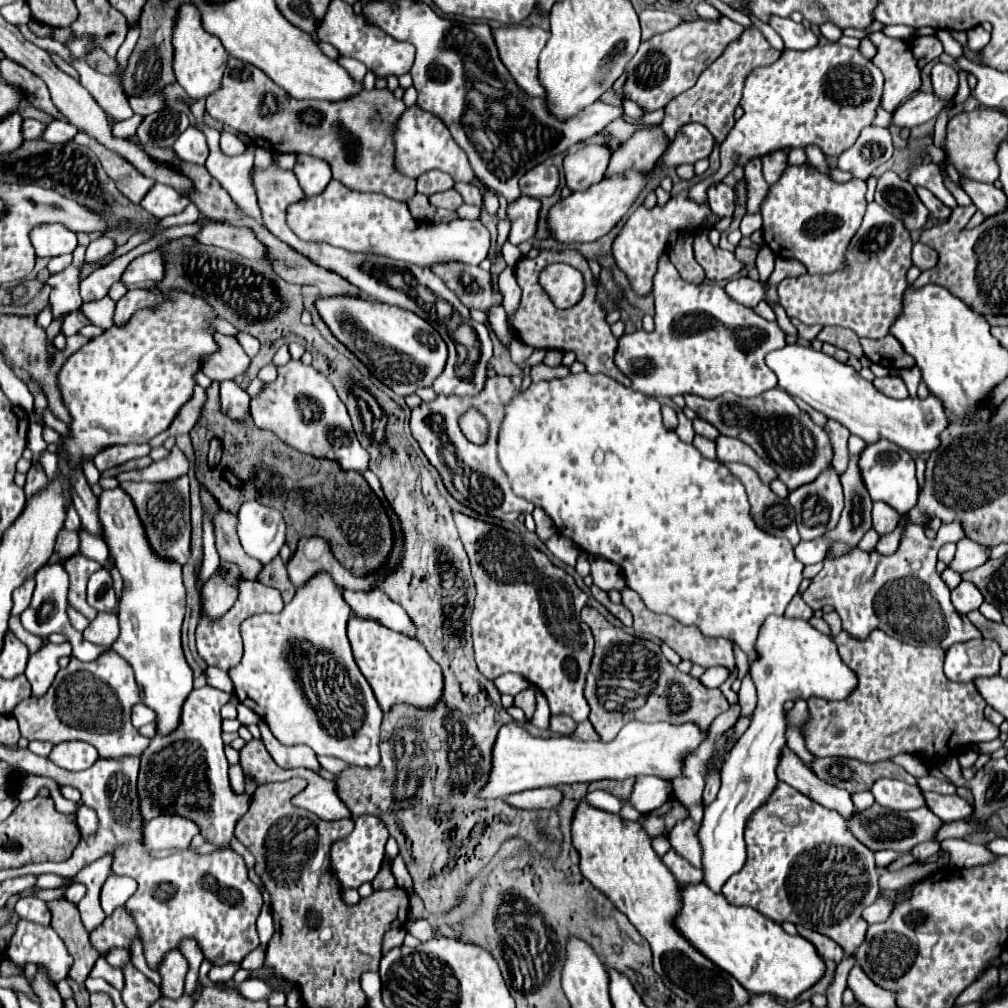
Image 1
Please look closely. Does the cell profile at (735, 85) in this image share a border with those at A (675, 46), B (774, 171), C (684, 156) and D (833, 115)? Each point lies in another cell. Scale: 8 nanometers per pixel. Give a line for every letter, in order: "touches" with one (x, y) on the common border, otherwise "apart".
A: touches (704, 69)
B: apart
C: touches (699, 123)
D: touches (751, 70)

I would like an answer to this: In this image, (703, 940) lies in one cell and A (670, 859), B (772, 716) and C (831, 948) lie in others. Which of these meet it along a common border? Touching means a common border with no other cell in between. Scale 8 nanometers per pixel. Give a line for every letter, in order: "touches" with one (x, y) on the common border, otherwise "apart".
A: touches (690, 883)
B: touches (710, 887)
C: touches (813, 945)

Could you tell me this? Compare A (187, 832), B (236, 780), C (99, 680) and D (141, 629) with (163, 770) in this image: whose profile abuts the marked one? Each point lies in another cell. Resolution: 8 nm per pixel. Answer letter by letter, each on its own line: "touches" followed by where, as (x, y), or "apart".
A: touches (179, 815)
B: touches (230, 785)
C: touches (145, 748)
D: touches (179, 716)

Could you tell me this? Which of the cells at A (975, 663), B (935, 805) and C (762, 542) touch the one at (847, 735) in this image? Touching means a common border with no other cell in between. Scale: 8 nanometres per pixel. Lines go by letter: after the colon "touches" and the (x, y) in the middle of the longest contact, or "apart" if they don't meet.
A: touches (947, 676)
B: apart
C: apart

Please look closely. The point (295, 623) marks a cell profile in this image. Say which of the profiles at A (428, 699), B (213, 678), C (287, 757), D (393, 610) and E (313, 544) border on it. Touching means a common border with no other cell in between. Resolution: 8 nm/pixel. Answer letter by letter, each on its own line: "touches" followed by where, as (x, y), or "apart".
A: touches (359, 668)
B: touches (231, 680)
C: touches (284, 743)
D: touches (347, 603)
E: touches (331, 577)

